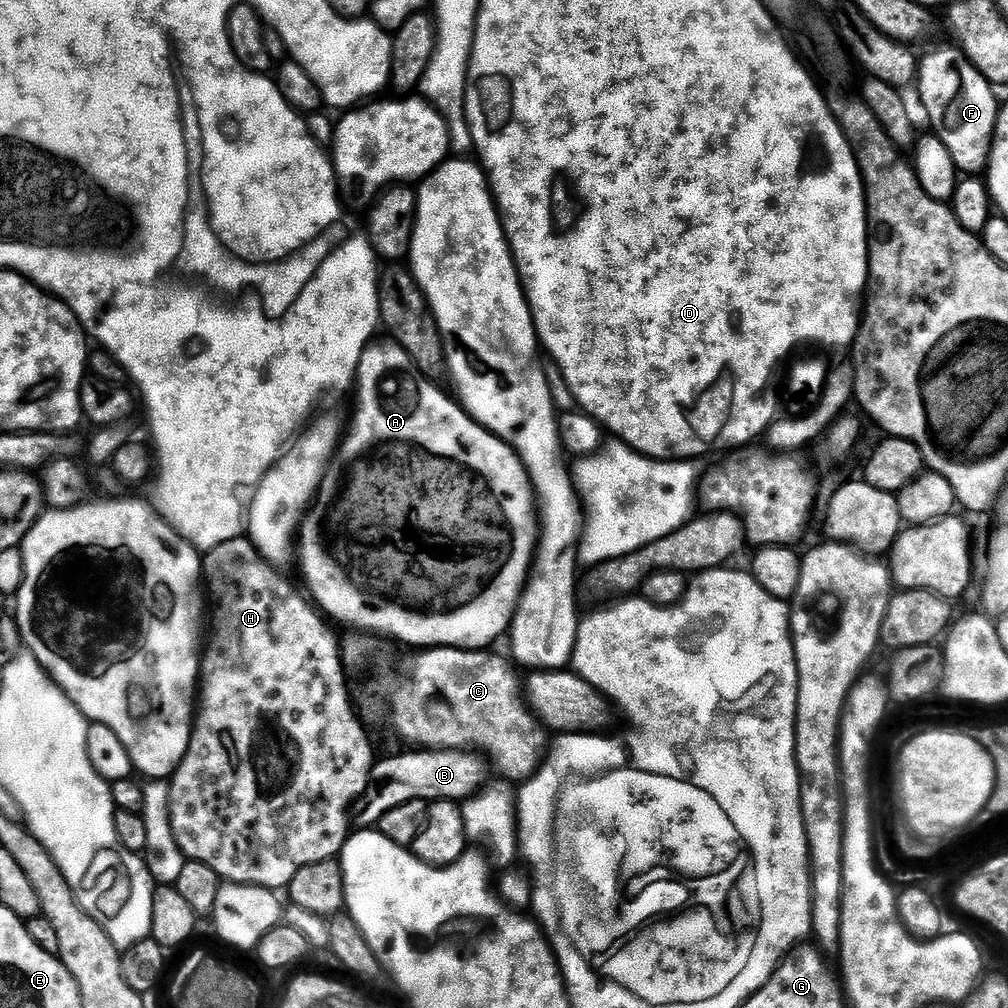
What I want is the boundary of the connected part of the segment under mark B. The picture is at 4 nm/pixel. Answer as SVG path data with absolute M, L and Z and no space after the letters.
M429 748L427 750L408 750L401 756L388 756L385 760L377 759L372 766L372 773L368 779L368 789L354 805L354 820L360 826L379 825L382 814L386 810L392 810L394 806L400 806L402 802L414 800L454 800L463 802L470 796L475 796L481 788L489 783L489 761L479 751L465 750L463 748Z

